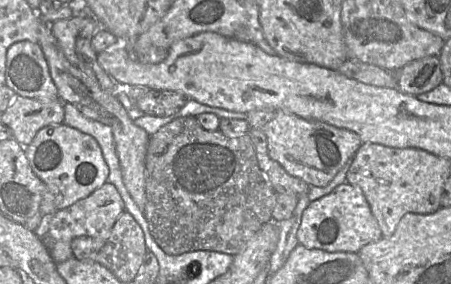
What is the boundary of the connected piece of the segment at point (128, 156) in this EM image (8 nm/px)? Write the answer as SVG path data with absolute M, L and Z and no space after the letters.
M41 21L39 24L38 44L48 63L50 75L58 90L59 98L64 103L92 108L98 113L97 121L111 126L124 185L134 202L143 212L146 205L145 160L148 141L151 135L133 122L127 110L117 100L115 92L106 92L102 90L94 79L90 78L76 65L73 65L68 61L52 32L51 24L46 21Z

